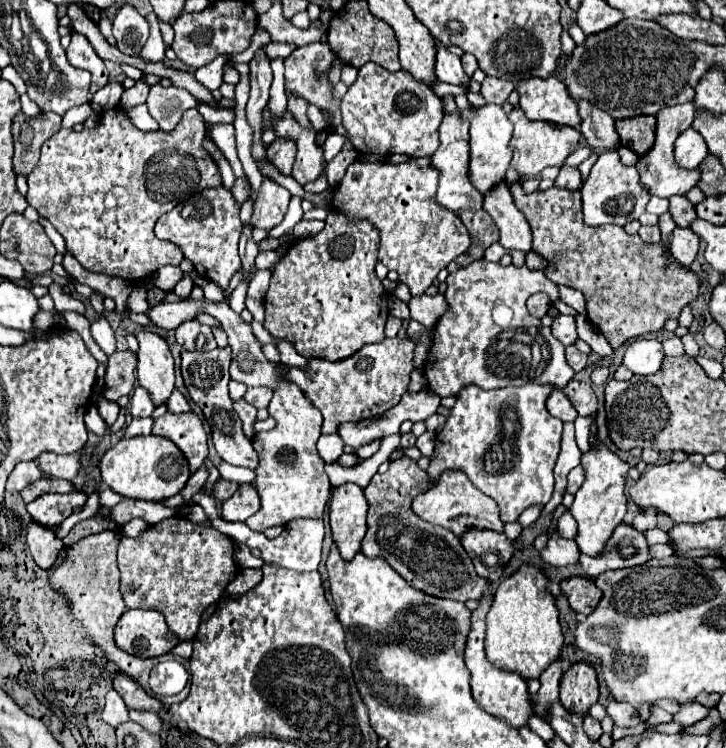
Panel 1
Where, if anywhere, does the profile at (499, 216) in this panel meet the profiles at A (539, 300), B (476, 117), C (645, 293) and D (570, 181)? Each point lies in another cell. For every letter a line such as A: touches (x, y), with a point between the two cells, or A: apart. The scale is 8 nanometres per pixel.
A: apart
B: touches (494, 187)
C: touches (522, 213)
D: apart

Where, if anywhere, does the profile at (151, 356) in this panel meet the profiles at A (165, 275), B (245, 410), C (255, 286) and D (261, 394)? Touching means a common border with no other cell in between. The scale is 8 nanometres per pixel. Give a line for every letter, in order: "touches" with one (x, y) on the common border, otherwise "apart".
A: apart
B: apart
C: apart
D: apart

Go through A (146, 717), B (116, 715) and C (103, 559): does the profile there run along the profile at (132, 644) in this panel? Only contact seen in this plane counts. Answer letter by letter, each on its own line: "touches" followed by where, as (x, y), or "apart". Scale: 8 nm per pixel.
A: apart
B: apart
C: touches (127, 651)

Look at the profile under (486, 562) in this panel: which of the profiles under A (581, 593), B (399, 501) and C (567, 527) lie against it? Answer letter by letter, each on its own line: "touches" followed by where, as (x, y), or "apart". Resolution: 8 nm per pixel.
A: apart
B: touches (472, 563)
C: apart

